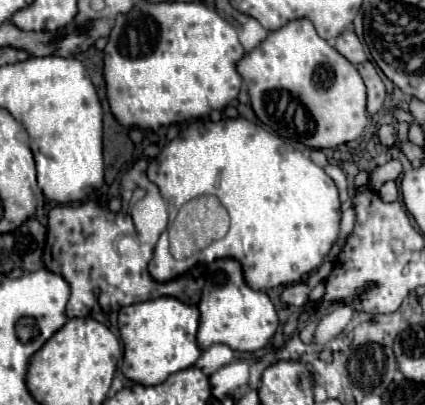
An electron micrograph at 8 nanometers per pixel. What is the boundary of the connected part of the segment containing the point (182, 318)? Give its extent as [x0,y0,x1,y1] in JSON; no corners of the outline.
[119,297,201,385]

